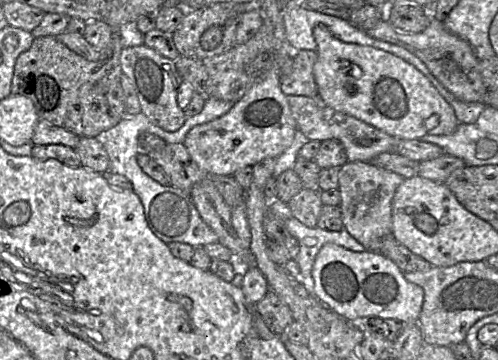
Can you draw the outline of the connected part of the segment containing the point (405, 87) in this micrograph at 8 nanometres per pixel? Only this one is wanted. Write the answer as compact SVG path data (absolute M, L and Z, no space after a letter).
M323 24L317 25L313 33L317 43L313 76L317 95L328 107L351 115L398 140L420 140L424 136L450 135L456 131L460 123L453 108L415 66L381 49L345 43Z

